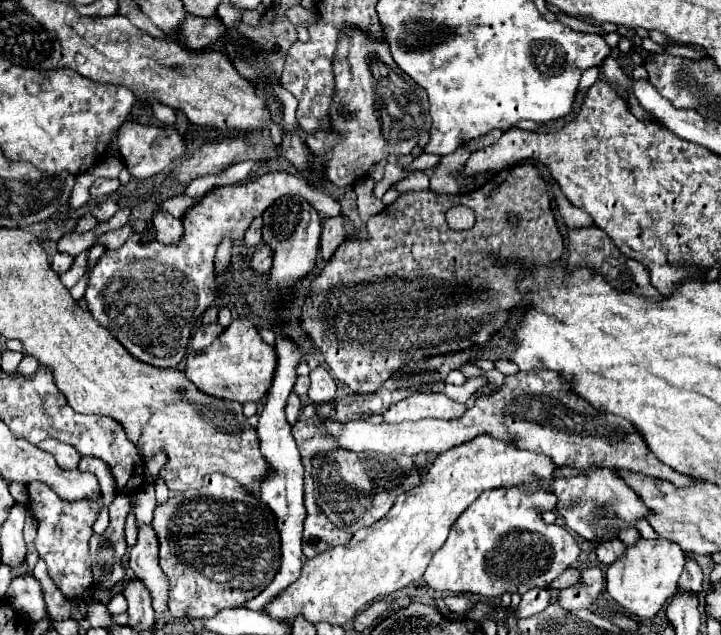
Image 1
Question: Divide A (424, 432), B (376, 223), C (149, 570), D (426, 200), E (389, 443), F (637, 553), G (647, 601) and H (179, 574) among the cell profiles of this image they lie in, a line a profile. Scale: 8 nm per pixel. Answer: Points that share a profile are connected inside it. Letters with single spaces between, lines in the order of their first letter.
A E
B D
C
F G
H

